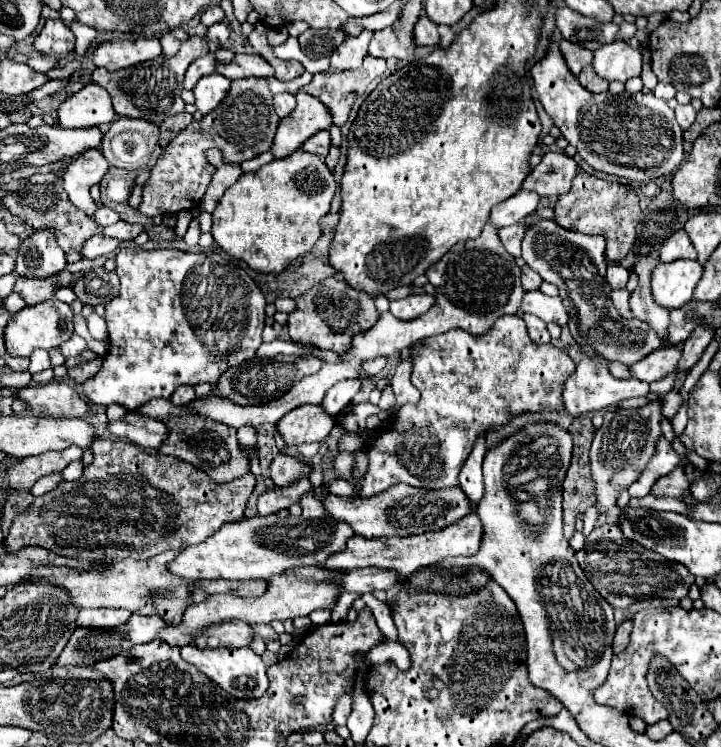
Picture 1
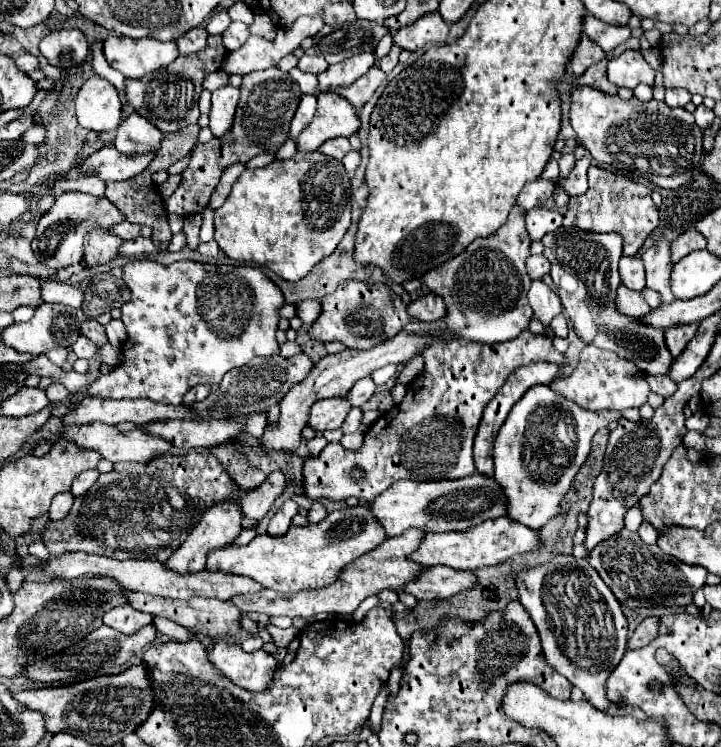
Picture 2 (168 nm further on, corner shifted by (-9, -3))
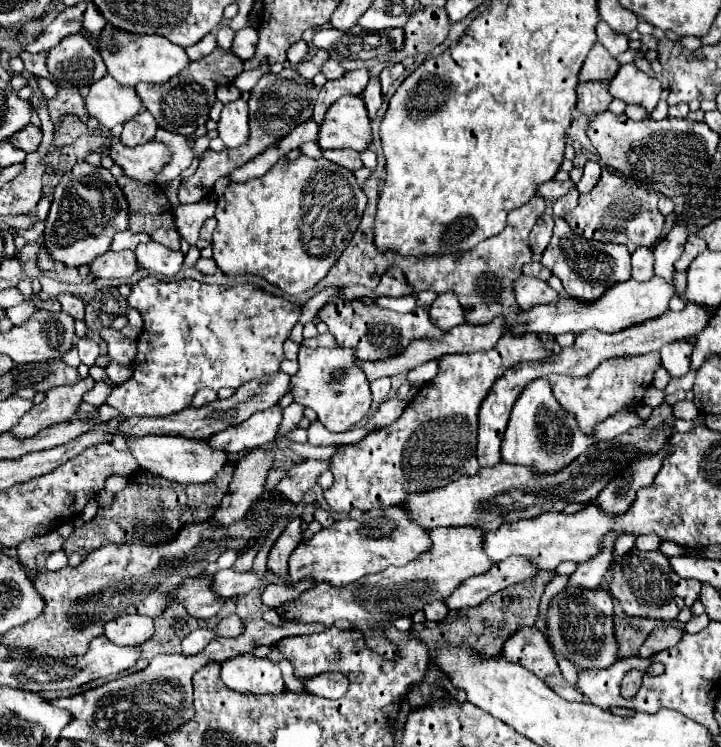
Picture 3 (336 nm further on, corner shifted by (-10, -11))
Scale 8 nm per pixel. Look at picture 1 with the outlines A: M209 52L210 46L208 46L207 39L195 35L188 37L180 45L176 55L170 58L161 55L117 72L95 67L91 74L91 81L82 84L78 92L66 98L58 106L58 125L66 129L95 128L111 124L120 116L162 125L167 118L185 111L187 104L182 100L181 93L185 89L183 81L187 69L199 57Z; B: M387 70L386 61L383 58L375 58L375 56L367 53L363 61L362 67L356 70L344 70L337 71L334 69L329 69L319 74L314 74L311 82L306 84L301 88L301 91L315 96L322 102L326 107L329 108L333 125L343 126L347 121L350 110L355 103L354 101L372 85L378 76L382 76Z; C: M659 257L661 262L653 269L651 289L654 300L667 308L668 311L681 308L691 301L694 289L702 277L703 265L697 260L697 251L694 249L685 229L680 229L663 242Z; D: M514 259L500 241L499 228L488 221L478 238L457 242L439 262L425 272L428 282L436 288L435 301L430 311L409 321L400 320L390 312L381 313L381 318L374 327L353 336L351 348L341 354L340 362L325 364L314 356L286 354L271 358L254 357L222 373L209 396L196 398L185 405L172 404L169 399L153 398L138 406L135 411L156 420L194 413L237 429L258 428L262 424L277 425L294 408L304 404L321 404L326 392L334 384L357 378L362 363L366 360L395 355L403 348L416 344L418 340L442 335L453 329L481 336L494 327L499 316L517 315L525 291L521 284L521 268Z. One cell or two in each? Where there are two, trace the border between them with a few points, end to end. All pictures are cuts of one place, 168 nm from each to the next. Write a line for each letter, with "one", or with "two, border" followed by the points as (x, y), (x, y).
A: two, border (90, 81), (98, 83), (107, 92), (117, 116)
B: one
C: two, border (696, 259), (681, 258), (669, 262), (661, 262)
D: two, border (323, 363), (318, 371), (302, 377), (282, 395), (265, 403), (242, 405), (212, 393)

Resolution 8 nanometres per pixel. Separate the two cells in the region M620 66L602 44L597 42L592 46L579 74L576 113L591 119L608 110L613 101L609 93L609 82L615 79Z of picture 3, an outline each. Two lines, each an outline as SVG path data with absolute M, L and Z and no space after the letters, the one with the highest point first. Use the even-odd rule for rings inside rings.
M597 42L584 60L579 82L611 82L620 66L618 60Z
M579 82L577 96L576 113L590 119L608 110L613 101L612 94L609 93L609 82Z

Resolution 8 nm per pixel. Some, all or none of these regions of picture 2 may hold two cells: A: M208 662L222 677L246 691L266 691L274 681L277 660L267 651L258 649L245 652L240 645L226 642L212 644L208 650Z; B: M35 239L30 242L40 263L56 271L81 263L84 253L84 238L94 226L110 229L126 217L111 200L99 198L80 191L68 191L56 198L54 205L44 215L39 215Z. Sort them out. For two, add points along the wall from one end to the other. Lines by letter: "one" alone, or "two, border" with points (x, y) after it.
A: one
B: one

